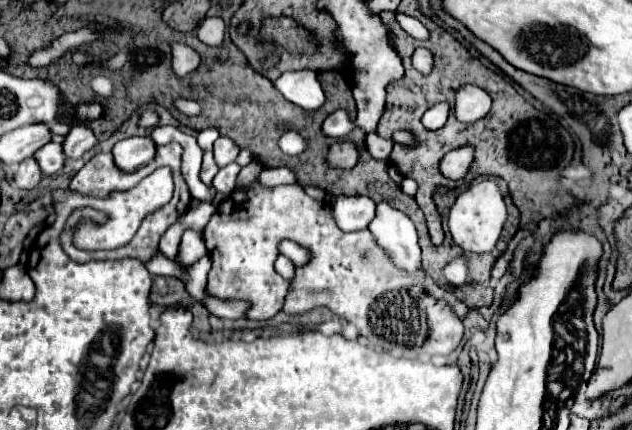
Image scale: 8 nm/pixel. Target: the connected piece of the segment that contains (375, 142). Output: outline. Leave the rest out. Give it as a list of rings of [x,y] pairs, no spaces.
[[[376,132],[372,134],[366,134],[366,150],[370,152],[372,158],[378,158],[378,160],[390,160],[390,150],[392,150],[392,142],[390,140],[384,140],[380,138]]]

